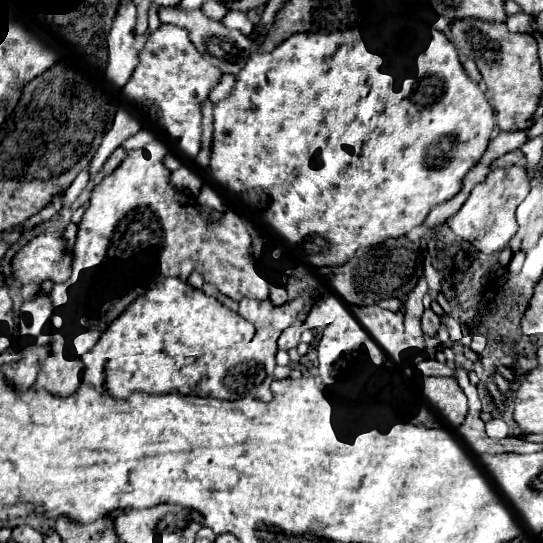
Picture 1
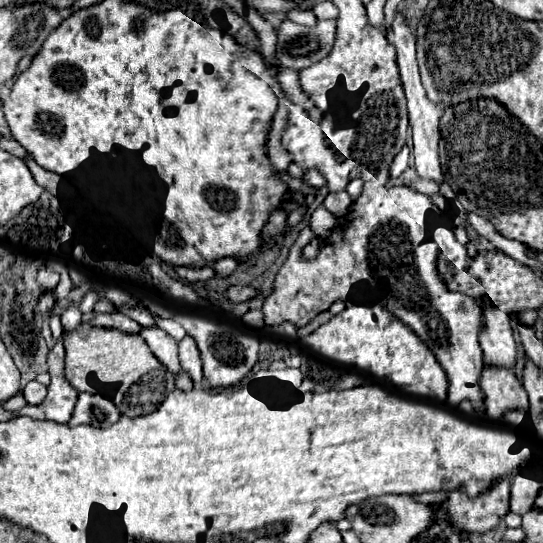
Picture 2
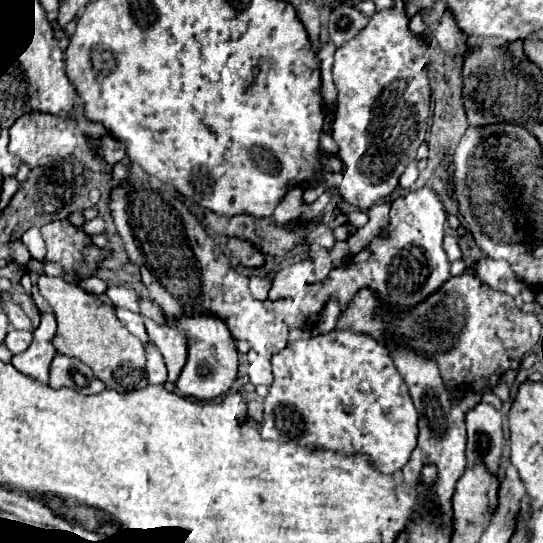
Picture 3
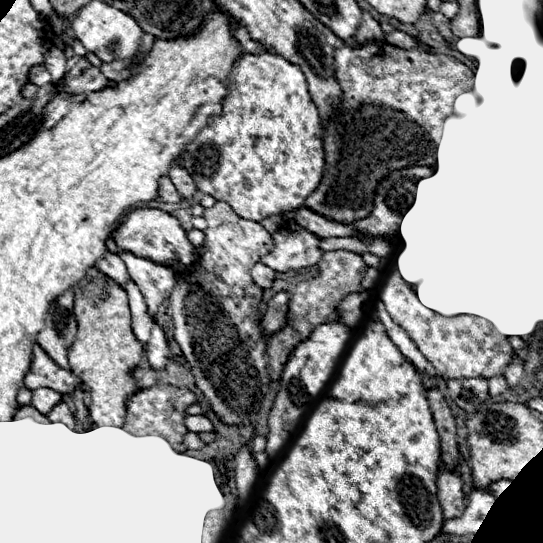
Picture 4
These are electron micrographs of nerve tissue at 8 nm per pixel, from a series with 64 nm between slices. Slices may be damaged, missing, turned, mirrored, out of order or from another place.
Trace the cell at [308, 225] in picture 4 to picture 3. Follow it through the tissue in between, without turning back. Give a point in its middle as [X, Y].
[326, 321]

